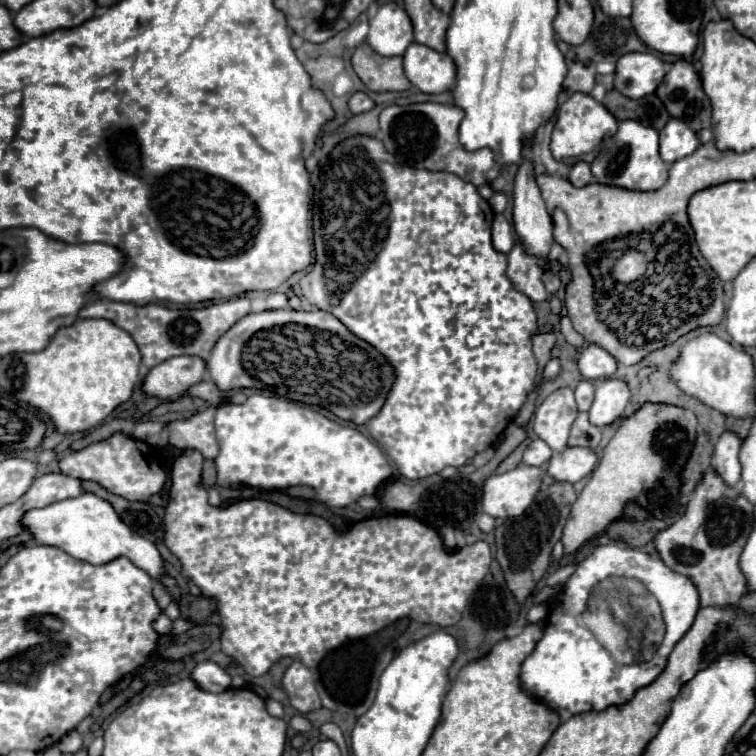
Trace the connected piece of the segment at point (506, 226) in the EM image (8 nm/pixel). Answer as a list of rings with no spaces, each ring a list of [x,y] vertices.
[[[496,215],[492,223],[492,245],[500,253],[510,253],[514,247],[514,235],[512,235],[512,225],[506,221],[504,215]]]

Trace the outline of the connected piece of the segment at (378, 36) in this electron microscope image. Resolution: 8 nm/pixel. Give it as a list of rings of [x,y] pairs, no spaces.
[[[384,3],[370,19],[366,41],[376,53],[384,57],[404,55],[404,49],[414,41],[412,21],[396,3]]]

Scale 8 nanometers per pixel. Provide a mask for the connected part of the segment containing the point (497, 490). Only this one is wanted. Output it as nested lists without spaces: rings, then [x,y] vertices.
[[[518,465],[516,469],[490,475],[484,481],[484,495],[482,495],[482,509],[490,517],[518,517],[528,509],[536,489],[542,485],[542,469],[530,465]]]

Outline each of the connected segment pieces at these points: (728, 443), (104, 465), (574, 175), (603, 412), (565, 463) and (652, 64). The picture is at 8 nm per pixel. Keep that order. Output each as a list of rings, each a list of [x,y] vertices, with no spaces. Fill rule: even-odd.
[[[726,431],[714,447],[712,469],[720,475],[720,479],[728,487],[738,487],[738,483],[740,483],[740,461],[738,461],[740,445],[742,445],[742,441],[734,433]]]
[[[122,433],[112,435],[110,439],[88,445],[82,451],[74,451],[60,459],[60,469],[64,475],[74,479],[88,479],[108,489],[114,495],[120,495],[128,501],[148,501],[154,493],[160,493],[168,479],[168,473],[162,469],[160,461],[152,457],[150,445],[126,437]]]
[[[578,161],[572,169],[570,169],[570,175],[568,175],[568,181],[576,187],[584,187],[588,183],[592,183],[592,173],[590,173],[590,165],[584,163],[584,161]]]
[[[604,379],[596,387],[596,397],[590,407],[590,421],[598,427],[610,425],[616,421],[630,399],[630,389],[620,379]]]
[[[566,447],[560,453],[554,453],[550,457],[548,475],[556,481],[568,481],[576,483],[592,473],[598,457],[592,449],[580,449],[580,447]]]
[[[626,53],[616,61],[614,89],[630,99],[642,99],[656,91],[664,73],[662,61],[652,53]]]

